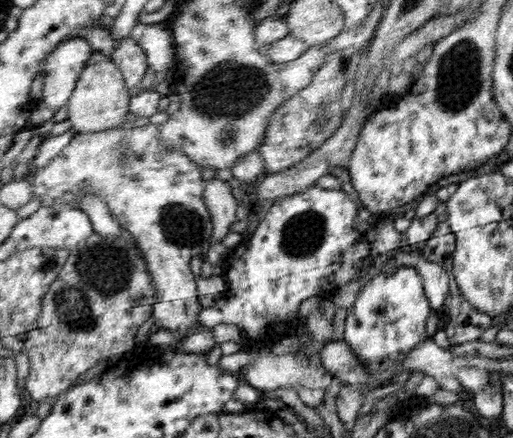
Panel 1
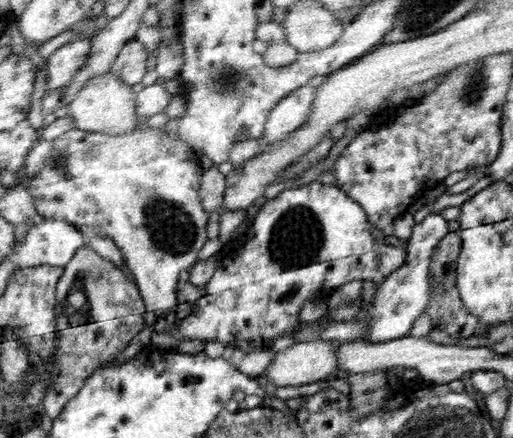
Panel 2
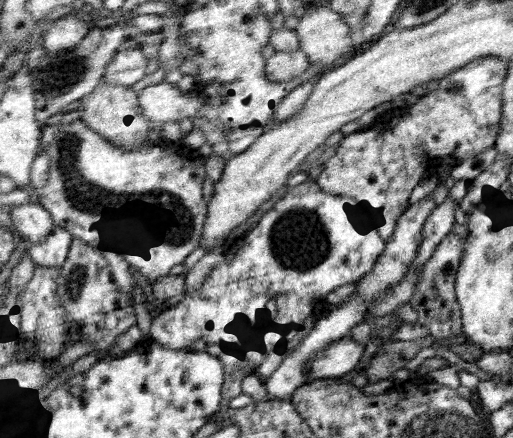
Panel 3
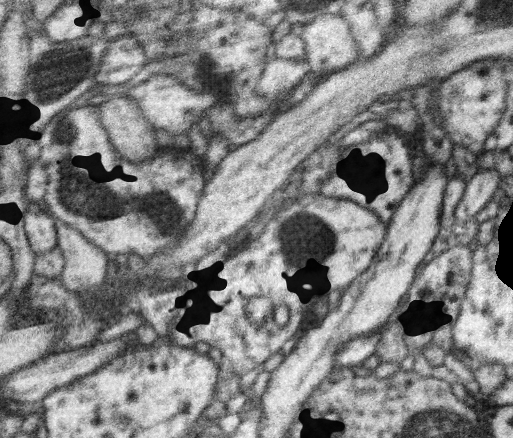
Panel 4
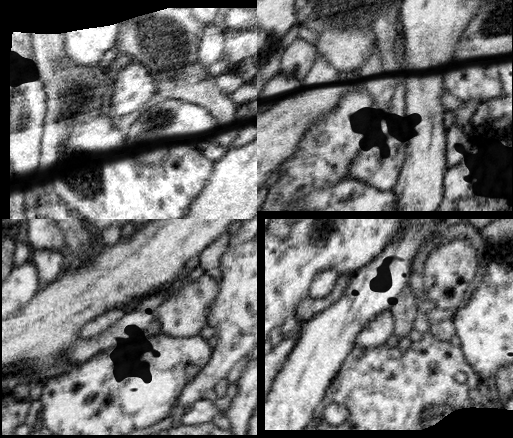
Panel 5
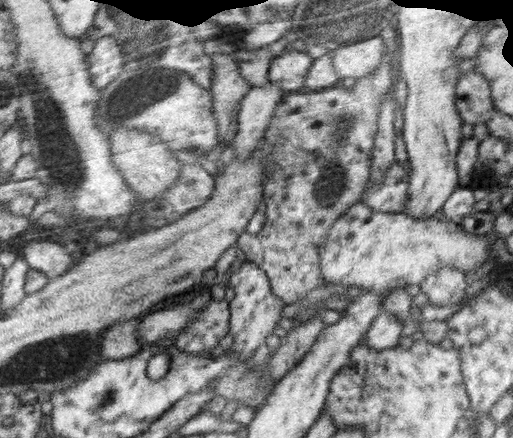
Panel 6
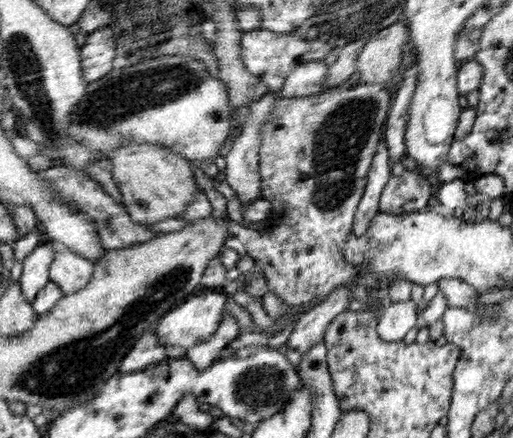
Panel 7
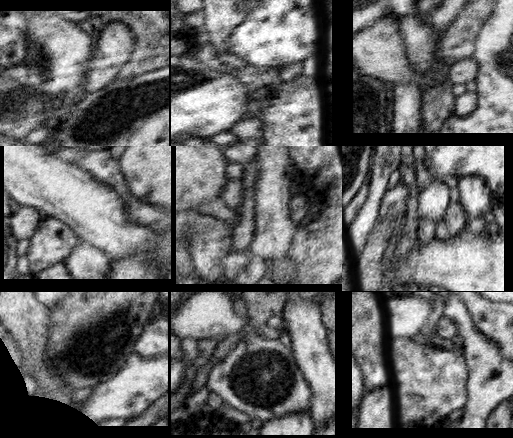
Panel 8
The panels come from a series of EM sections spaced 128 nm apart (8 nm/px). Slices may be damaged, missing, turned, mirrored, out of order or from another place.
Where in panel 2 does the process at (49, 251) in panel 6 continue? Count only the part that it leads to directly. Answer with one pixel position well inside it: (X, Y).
(17, 206)

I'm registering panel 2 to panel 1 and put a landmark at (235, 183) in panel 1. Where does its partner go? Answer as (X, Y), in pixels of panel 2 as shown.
(229, 183)

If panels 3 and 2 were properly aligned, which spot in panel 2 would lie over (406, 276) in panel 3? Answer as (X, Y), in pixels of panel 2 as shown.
(407, 273)

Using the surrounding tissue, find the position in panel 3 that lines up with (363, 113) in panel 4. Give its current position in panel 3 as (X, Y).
(363, 113)

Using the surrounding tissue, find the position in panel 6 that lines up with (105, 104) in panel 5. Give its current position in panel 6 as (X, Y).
(86, 79)

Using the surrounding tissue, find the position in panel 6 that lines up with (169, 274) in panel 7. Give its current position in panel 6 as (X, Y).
(170, 271)

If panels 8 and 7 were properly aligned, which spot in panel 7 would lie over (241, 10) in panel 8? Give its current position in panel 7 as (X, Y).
(243, 12)

